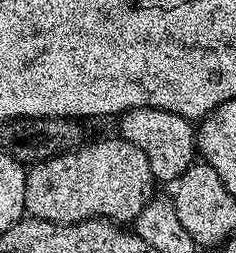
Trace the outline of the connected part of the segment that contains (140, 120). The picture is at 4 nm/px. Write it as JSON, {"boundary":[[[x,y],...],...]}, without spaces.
{"boundary":[[[136,107],[120,116],[119,123],[121,123],[120,138],[135,145],[135,149],[143,149],[143,153],[147,153],[147,161],[151,161],[151,173],[158,184],[176,184],[181,174],[194,163],[198,154],[195,127],[182,115],[158,107]]]}

